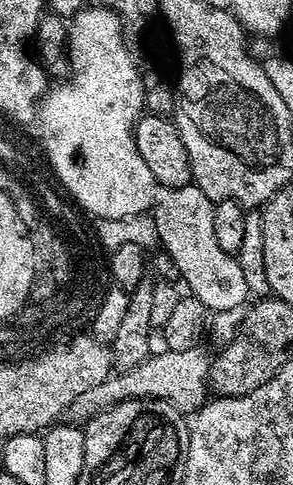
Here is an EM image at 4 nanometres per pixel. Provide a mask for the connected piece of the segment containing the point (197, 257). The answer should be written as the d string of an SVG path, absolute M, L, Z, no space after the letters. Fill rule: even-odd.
M193 183L180 187L159 187L153 195L150 216L159 246L175 261L179 278L188 285L187 290L207 310L215 313L241 308L250 294L237 258L217 244L216 229L213 228L214 204Z

